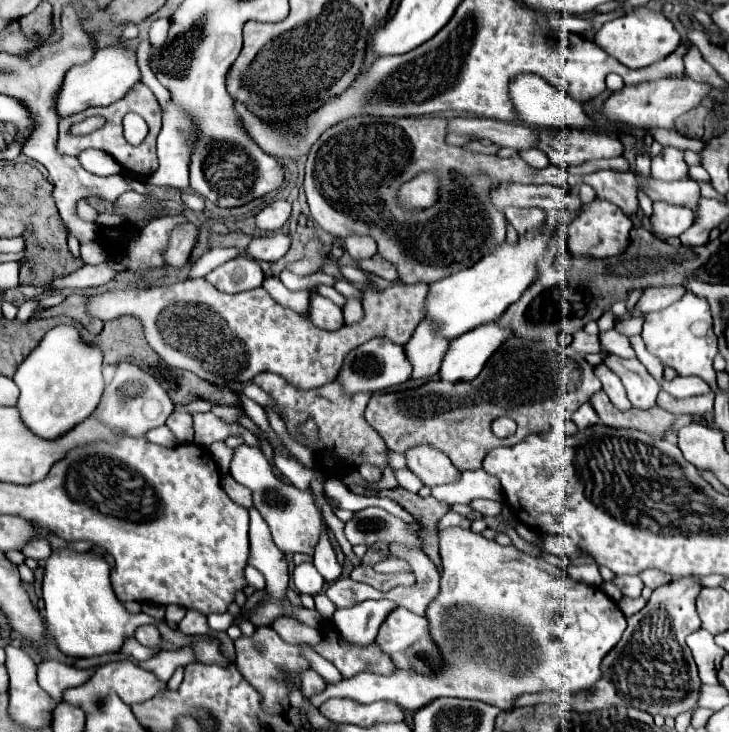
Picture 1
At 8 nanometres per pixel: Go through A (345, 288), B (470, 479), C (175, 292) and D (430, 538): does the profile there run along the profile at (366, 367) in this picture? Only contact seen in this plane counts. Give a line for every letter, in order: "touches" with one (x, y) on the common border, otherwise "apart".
A: apart
B: apart
C: touches (364, 343)
D: apart

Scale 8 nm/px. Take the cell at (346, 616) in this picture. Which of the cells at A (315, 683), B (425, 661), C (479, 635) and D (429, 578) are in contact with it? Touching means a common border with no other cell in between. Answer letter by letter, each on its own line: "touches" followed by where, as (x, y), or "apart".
A: apart
B: touches (383, 622)
C: apart
D: touches (392, 600)

